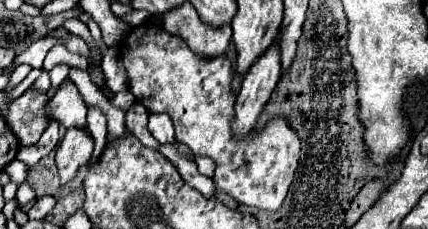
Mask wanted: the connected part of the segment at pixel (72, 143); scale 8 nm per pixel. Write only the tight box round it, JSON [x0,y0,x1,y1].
[55,129,93,187]

